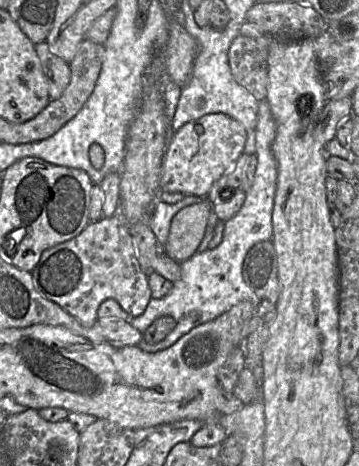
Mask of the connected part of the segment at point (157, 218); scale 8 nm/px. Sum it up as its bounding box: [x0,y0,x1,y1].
[146,195,207,247]

